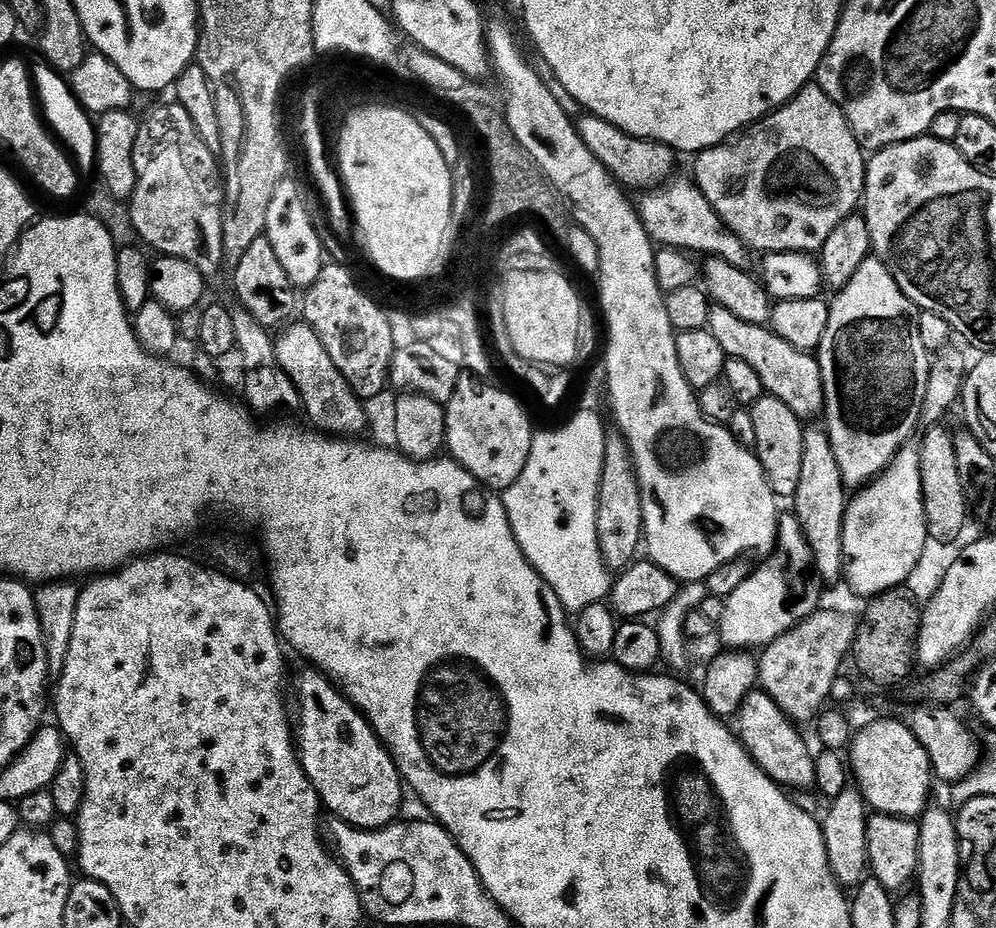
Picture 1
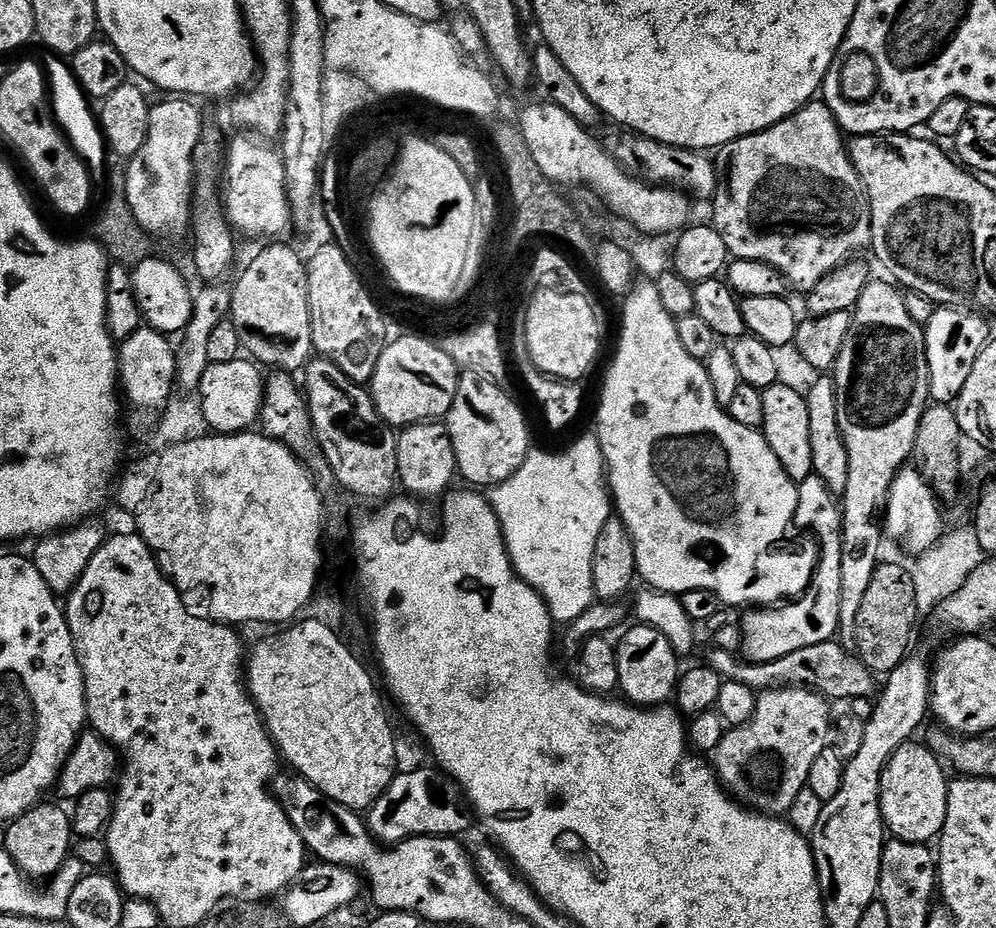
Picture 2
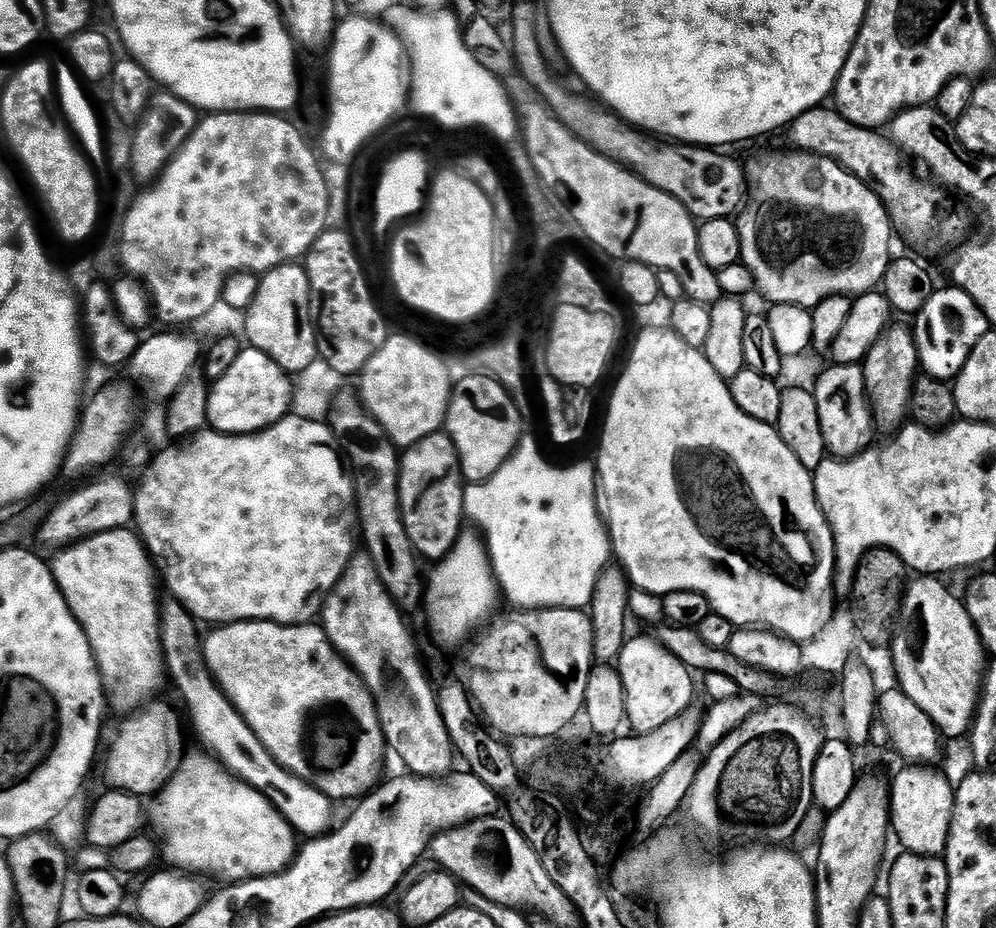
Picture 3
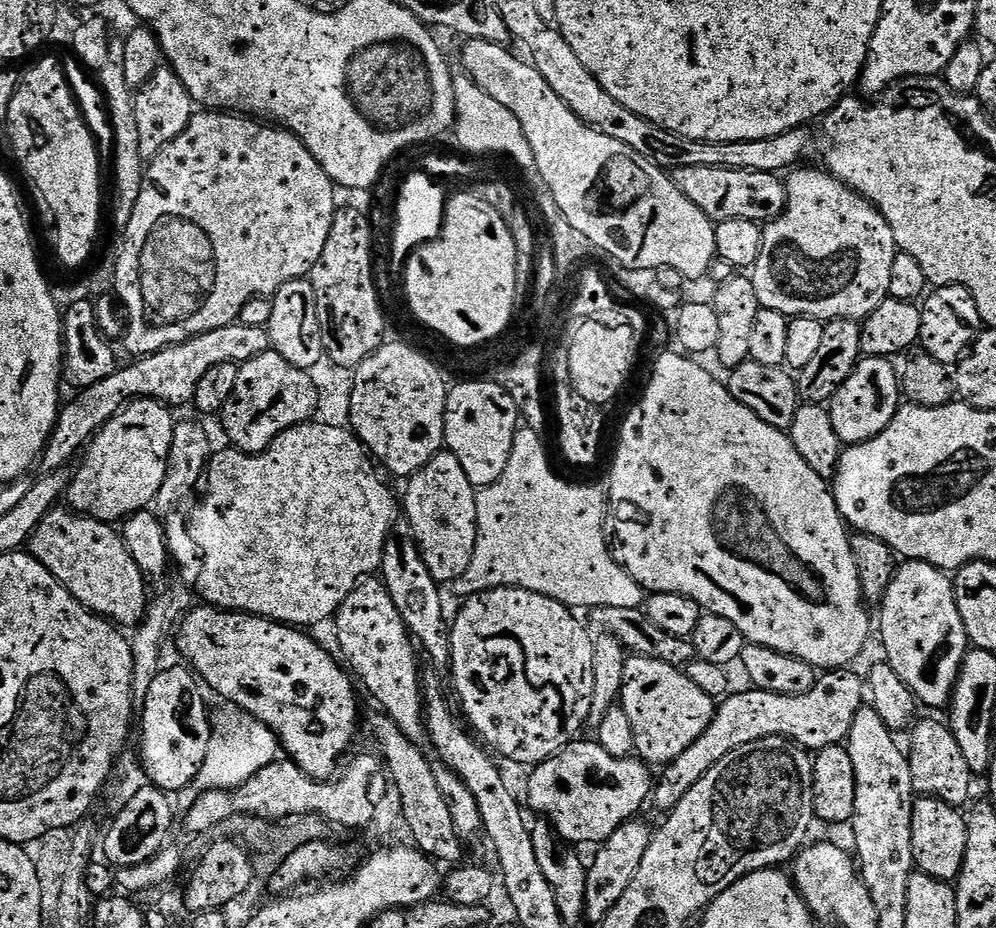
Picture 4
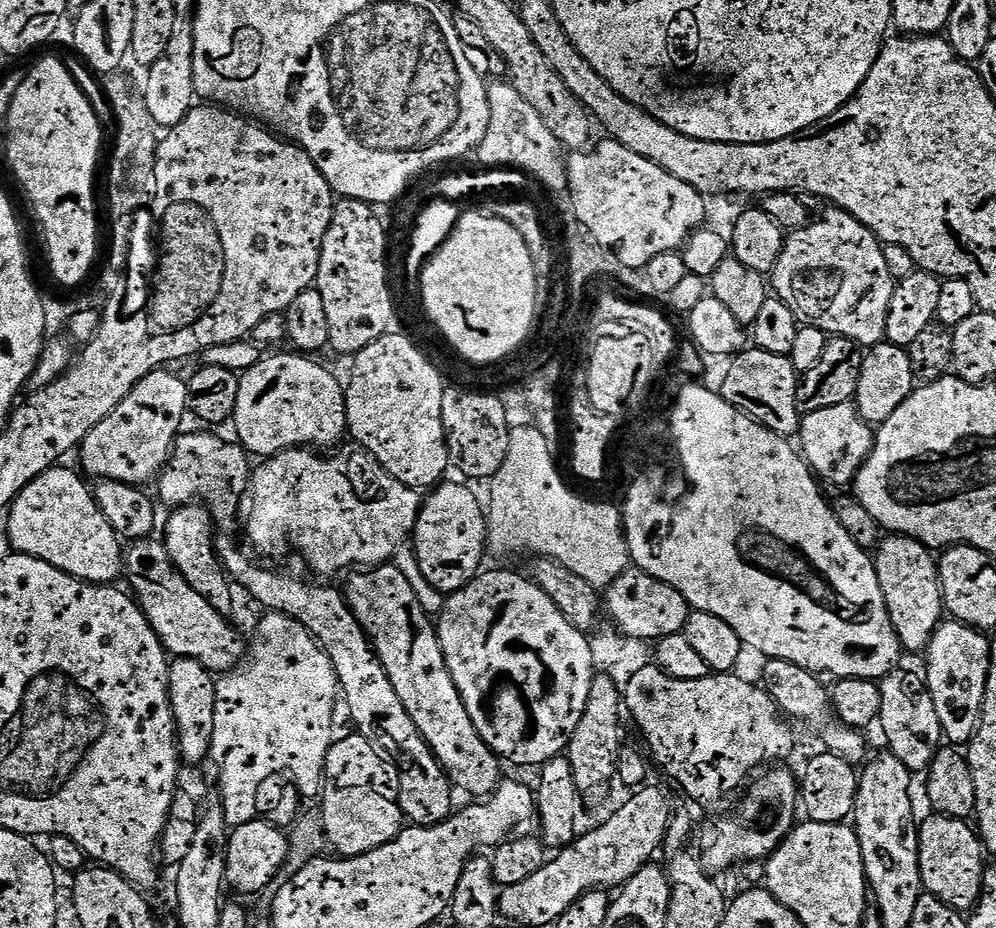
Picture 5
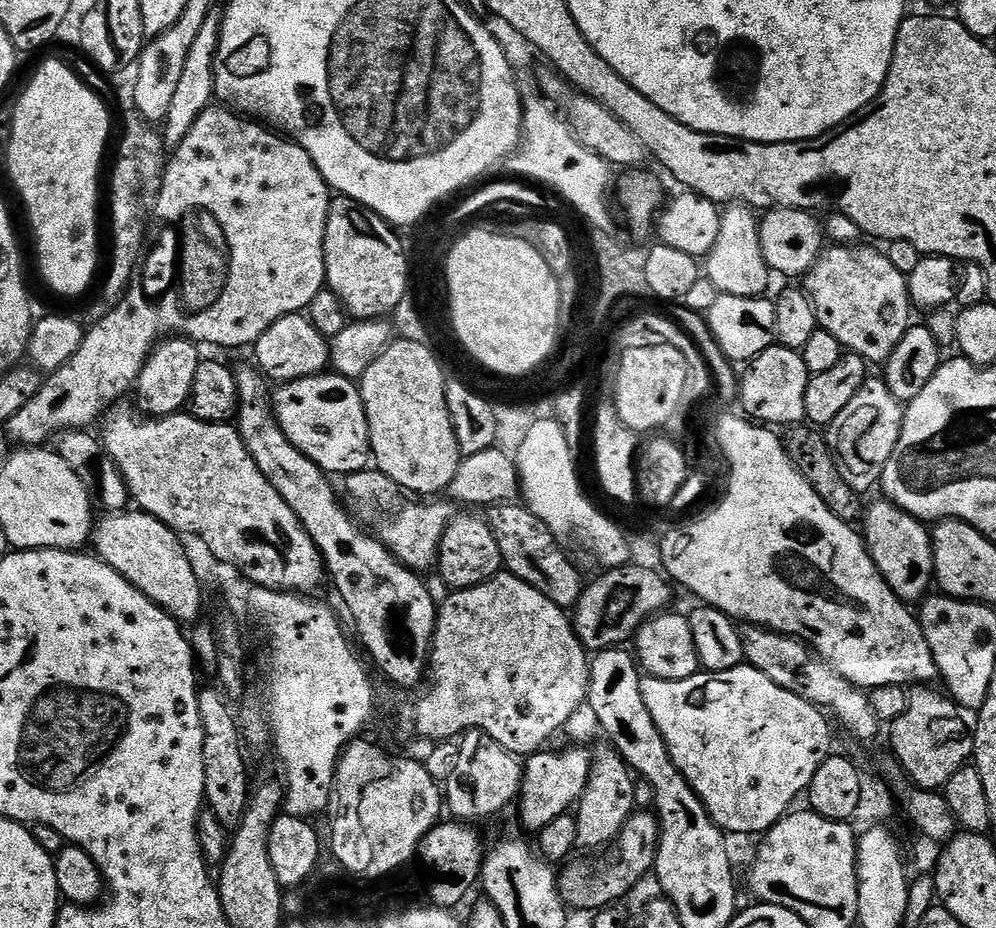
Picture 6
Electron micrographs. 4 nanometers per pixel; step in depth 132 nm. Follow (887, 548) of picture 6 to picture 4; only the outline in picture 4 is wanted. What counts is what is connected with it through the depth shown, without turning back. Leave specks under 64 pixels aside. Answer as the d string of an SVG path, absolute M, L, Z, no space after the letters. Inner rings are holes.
M904 560L896 569L880 610L878 636L880 632L880 640L884 643L883 659L898 674L898 678L906 682L923 707L924 704L928 708L940 708L943 704L945 707L951 701L964 656L970 650L966 626L962 622L962 614L958 614L953 577L921 560Z

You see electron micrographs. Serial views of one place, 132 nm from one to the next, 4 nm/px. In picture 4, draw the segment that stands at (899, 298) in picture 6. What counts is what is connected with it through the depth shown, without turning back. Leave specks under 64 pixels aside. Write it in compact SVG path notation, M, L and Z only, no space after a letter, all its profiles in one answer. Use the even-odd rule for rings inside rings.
M800 168L789 171L786 176L786 187L788 190L788 202L784 206L784 213L776 220L769 220L763 225L762 250L756 259L755 268L751 269L750 279L754 290L758 294L758 302L762 308L778 310L784 316L795 318L798 316L809 316L815 320L858 320L865 321L878 306L882 306L884 300L889 299L890 272L897 254L894 230L886 222L886 218L875 208L864 196L859 196L850 186L843 184L839 178L831 172L820 168Z

